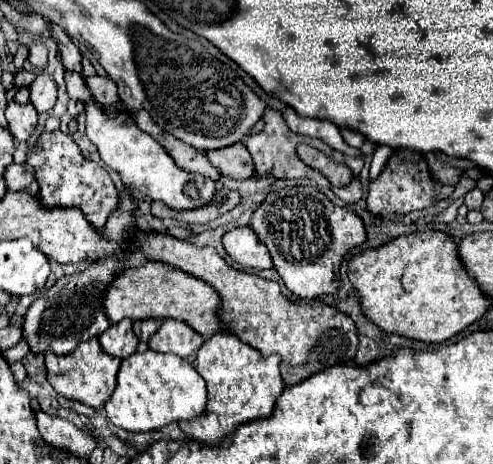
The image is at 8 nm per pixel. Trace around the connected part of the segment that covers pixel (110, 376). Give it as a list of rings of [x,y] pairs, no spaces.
[[[91,338],[91,340],[87,340],[87,342],[81,342],[75,352],[65,354],[65,356],[51,354],[49,350],[47,350],[47,354],[45,354],[47,378],[49,378],[49,382],[53,384],[53,388],[55,388],[59,394],[63,394],[65,398],[83,402],[83,404],[93,406],[93,408],[97,408],[97,410],[103,408],[105,400],[107,400],[107,398],[113,394],[113,390],[115,390],[115,378],[117,378],[119,364],[121,364],[119,358],[109,356],[109,354],[103,352],[103,348],[99,346],[99,340],[97,340],[97,338]]]

